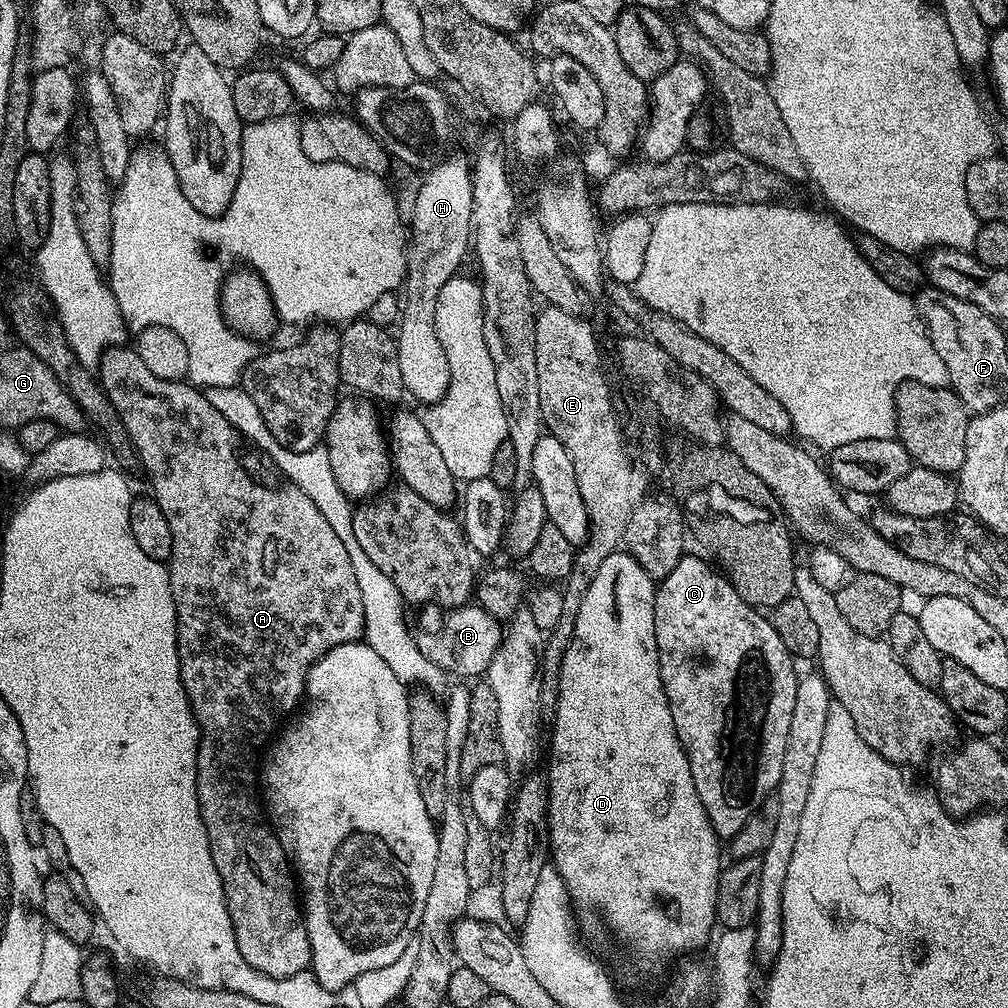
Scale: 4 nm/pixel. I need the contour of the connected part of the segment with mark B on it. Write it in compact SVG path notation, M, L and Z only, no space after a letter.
M465 606L451 609L445 615L442 627L433 632L436 632L433 636L419 637L418 643L422 654L434 662L441 673L483 677L500 646L502 624L479 606Z

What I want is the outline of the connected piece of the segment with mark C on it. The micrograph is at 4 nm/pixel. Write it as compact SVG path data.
M681 555L680 561L666 574L666 578L656 584L654 598L654 634L658 646L658 662L660 663L660 677L662 686L666 690L666 698L670 706L670 718L674 718L674 730L678 734L684 753L690 762L690 774L694 774L694 790L698 790L698 798L702 798L702 806L712 823L712 829L721 838L731 838L746 826L746 822L759 812L764 801L775 793L782 774L782 758L786 758L786 742L790 734L790 718L794 714L794 698L796 697L796 681L798 671L792 663L794 657L782 646L782 638L778 638L778 630L774 630L771 619L763 611L747 604L734 590L727 576L719 571L711 572L696 556Z

